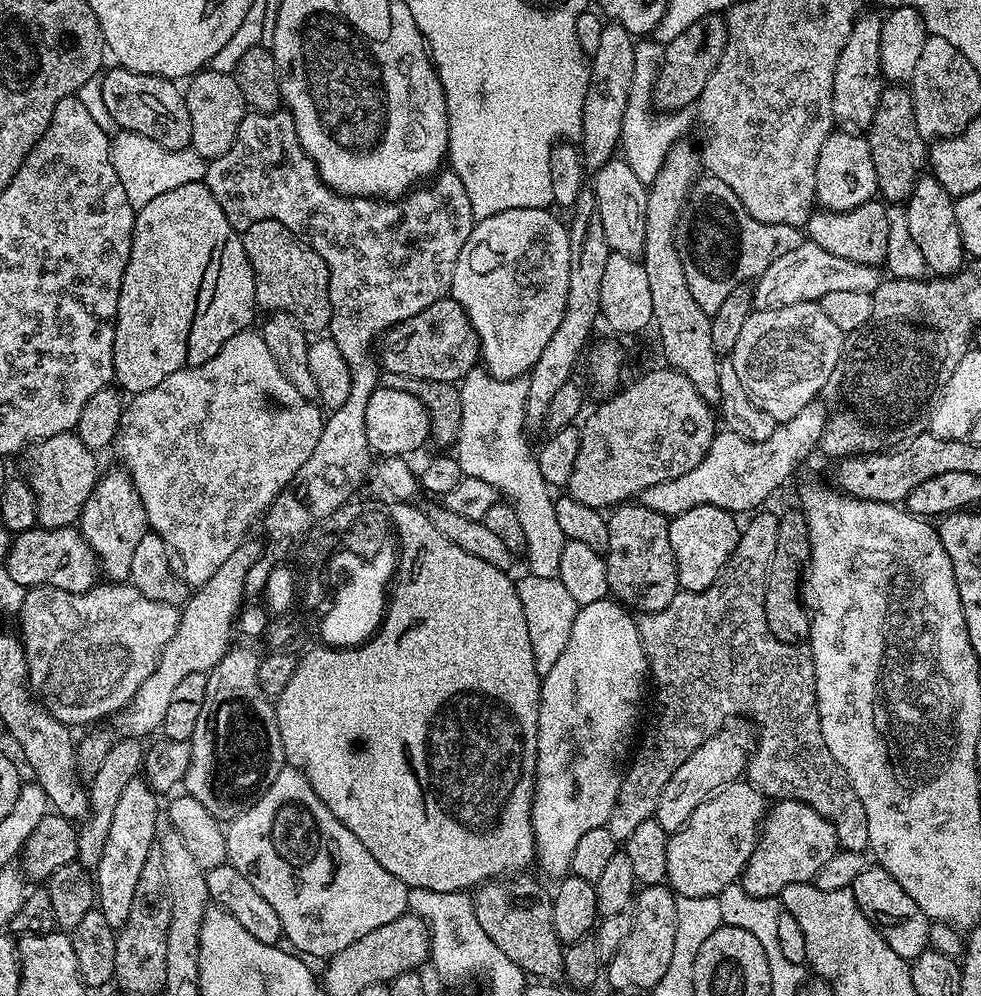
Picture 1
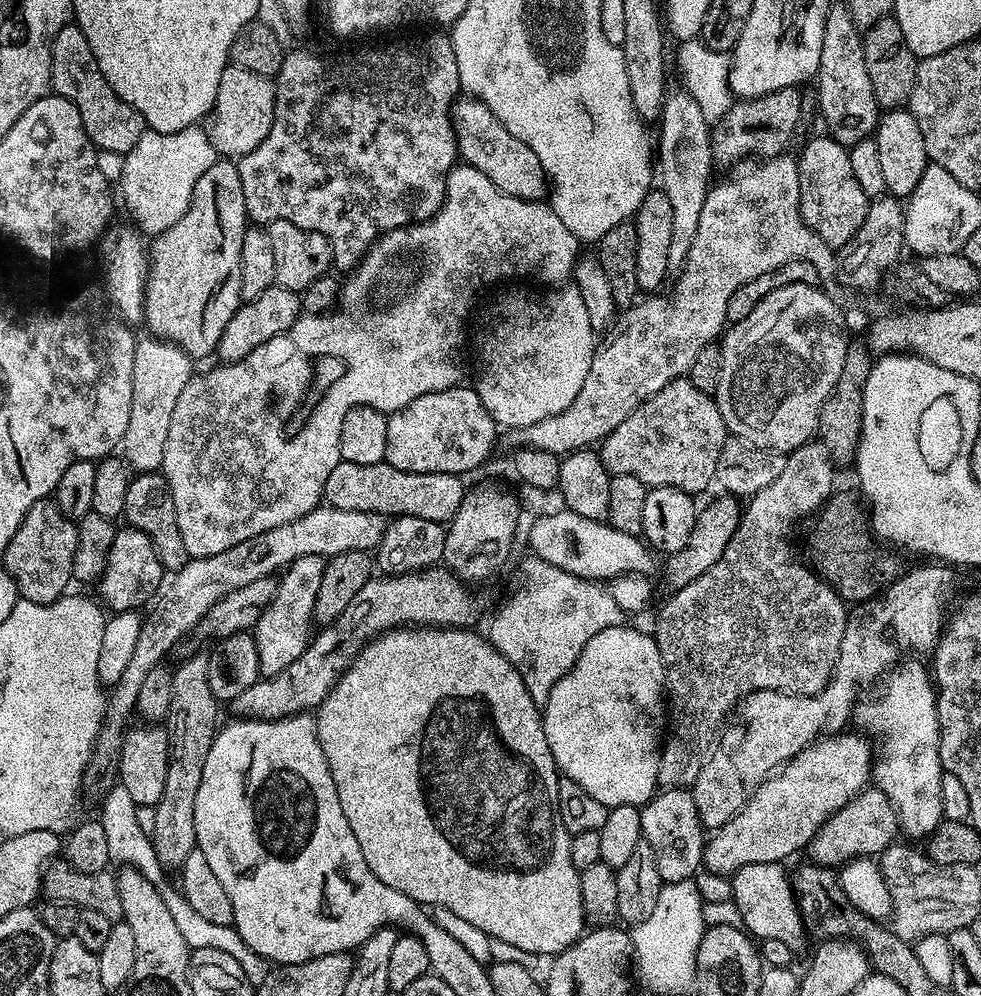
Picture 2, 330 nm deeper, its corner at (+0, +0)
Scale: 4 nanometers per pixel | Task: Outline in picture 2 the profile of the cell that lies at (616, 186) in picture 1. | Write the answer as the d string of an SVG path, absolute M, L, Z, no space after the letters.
M475 98L457 99L452 108L452 125L456 135L458 156L465 164L482 170L498 190L523 200L543 201L549 195L550 185L548 173L544 171L542 162L538 162L538 154L526 146L491 112L481 100Z

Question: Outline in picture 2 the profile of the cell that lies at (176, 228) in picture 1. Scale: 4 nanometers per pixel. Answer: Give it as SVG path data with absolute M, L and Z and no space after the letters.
M228 158L217 159L210 170L198 178L186 214L182 214L182 218L178 218L170 230L151 241L142 320L148 323L152 331L149 333L155 339L174 343L193 358L211 357L215 353L222 332L242 303L242 238L249 224L246 202L242 198L242 178L236 164Z

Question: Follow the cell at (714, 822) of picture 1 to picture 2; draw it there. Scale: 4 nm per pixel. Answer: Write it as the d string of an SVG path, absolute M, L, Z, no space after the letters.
M825 735L803 748L756 789L730 822L707 837L703 862L707 871L731 877L742 866L758 862L778 864L795 852L803 853L826 818L869 787L874 763L869 737L832 735L836 736Z

